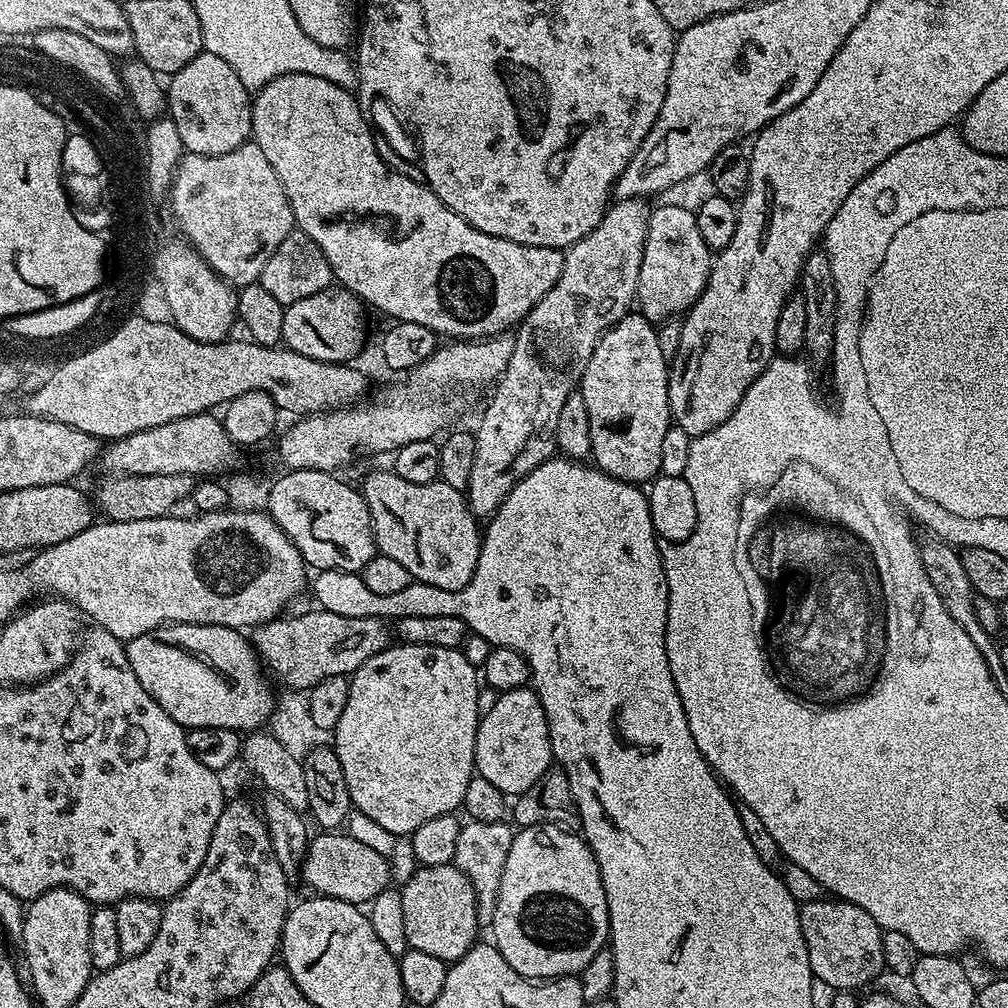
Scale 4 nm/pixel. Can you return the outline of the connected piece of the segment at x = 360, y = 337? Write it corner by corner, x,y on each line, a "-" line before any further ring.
333,286
302,302
287,305
282,322
283,343
298,354
306,354
315,360
343,364
355,361
364,344
364,312
366,305
348,288

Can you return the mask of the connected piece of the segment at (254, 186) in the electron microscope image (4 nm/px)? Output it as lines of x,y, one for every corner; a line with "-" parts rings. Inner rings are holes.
255,142
238,146
230,150
230,154
217,156
188,152
176,167
170,199
175,203
176,217
188,232
190,242
199,245
201,258
233,286
257,283
266,262
270,262
270,254
274,254
274,250
278,250
294,230
292,207
286,198
286,190
278,174
274,174
274,166
266,162
266,154
262,154

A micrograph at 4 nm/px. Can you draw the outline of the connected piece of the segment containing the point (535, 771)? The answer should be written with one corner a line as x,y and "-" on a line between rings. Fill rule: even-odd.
531,687
515,688
499,693
492,705
487,705
476,727
476,766
475,771
482,779
488,780
505,797
520,796
542,774
553,767
552,743
546,710
542,710
540,696

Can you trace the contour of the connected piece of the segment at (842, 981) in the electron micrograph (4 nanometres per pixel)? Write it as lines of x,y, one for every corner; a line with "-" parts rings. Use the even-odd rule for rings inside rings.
821,898
800,905
800,925
806,950
810,954
813,977
819,983
821,980
828,990
860,990
863,984
870,983
879,972
885,971
882,954
884,932
880,924
862,910
862,906
839,898

